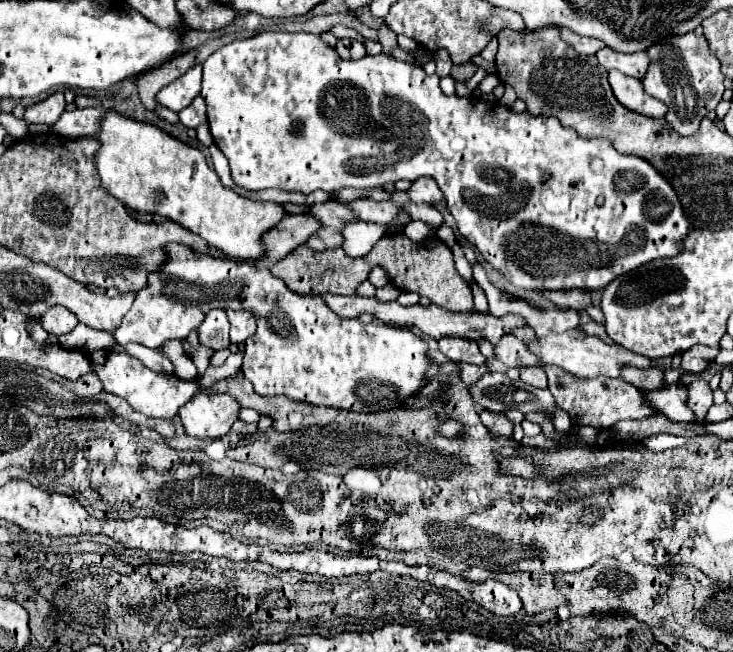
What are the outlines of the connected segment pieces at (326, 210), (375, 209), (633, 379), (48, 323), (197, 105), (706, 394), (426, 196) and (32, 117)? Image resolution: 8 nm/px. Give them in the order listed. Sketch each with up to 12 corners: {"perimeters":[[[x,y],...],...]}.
{"perimeters":[[[315,204],[309,212],[335,230],[357,220],[347,204]],[[393,200],[349,202],[359,220],[391,224],[403,210]],[[623,370],[621,378],[643,390],[667,388],[665,372]],[[53,306],[41,316],[41,326],[61,336],[79,324],[63,306]],[[197,96],[179,118],[187,128],[205,122],[205,102]],[[697,378],[687,386],[687,406],[696,422],[708,424],[713,390]],[[419,178],[407,190],[409,200],[437,204],[443,192],[433,178]],[[63,92],[27,106],[27,124],[49,124],[65,110]]]}

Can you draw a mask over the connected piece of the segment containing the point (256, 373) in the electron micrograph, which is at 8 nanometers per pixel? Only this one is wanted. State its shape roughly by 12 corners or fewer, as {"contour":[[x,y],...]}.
{"contour":[[163,246],[115,338],[159,348],[215,308],[257,318],[261,396],[411,402],[427,344],[339,318],[251,262]]}

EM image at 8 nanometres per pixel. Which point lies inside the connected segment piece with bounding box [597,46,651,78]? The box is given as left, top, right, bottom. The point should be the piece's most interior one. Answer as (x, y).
(637, 64)

